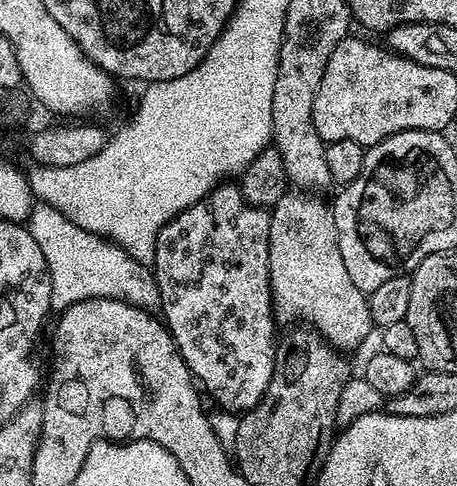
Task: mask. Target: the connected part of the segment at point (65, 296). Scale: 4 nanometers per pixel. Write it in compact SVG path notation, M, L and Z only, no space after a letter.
M42 201L33 205L26 225L34 240L38 240L38 248L42 248L42 256L48 265L53 307L73 306L91 298L125 297L124 266L131 267L133 261L122 247L86 228L78 228L78 224L74 224L62 212L58 212L58 208Z

